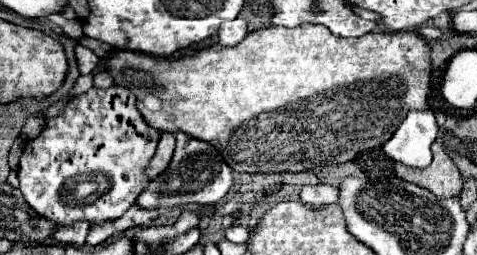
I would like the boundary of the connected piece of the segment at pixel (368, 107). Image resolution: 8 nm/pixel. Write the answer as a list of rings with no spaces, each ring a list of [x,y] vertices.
[[[301,24],[297,28],[279,28],[279,26],[269,26],[261,28],[257,32],[249,32],[237,46],[221,46],[213,44],[207,48],[201,48],[193,54],[181,56],[181,58],[155,58],[149,54],[139,54],[139,52],[129,52],[129,50],[119,50],[109,58],[109,72],[115,78],[117,86],[125,86],[137,96],[137,108],[143,114],[143,118],[157,128],[159,132],[185,132],[193,138],[205,140],[213,144],[225,162],[235,170],[235,172],[305,172],[315,166],[331,166],[331,164],[343,164],[353,160],[357,154],[383,146],[389,136],[399,128],[401,120],[407,116],[411,110],[425,110],[427,108],[427,96],[429,96],[429,80],[431,80],[431,48],[425,42],[425,38],[413,34],[413,32],[397,32],[397,34],[383,34],[383,32],[369,32],[361,38],[337,38],[333,36],[325,26],[319,24]]]

